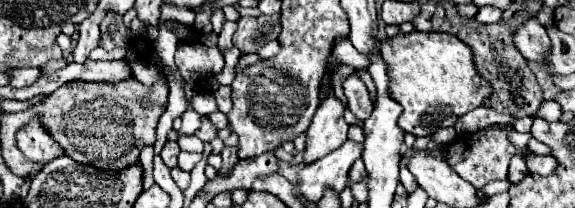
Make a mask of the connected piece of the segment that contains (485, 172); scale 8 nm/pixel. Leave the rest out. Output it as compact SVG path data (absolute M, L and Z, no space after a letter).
M494 124L494 126L482 128L474 134L468 134L462 140L454 140L450 144L444 144L444 146L428 150L428 152L430 152L430 156L446 160L456 170L456 174L462 176L466 182L470 182L474 188L482 188L484 184L488 184L492 180L506 180L510 160L512 160L512 156L518 154L516 146L508 138L510 132L512 132L510 124Z

